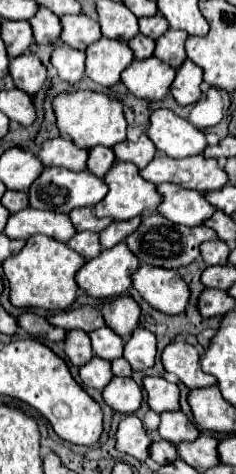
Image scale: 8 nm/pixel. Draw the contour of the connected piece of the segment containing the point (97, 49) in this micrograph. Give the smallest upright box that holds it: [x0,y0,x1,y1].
[86,37,134,87]

